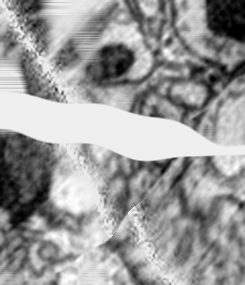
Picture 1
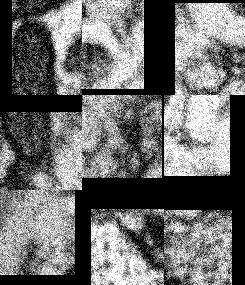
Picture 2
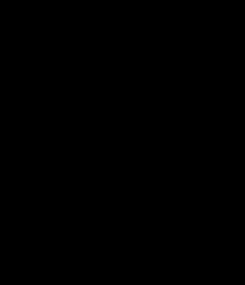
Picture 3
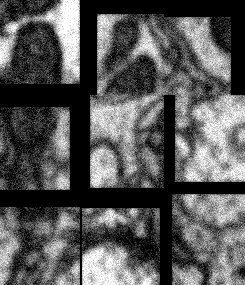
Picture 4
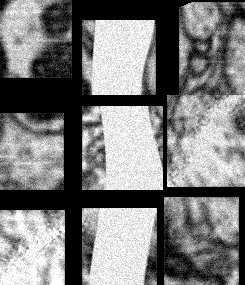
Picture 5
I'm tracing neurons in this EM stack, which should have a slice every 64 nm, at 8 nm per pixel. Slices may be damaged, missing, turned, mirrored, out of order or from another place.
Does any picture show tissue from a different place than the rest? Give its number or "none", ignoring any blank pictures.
none

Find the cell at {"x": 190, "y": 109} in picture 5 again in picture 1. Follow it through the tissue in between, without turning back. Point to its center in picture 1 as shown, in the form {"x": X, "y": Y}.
{"x": 185, "y": 93}

